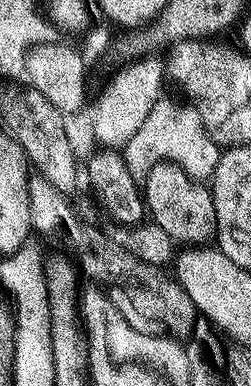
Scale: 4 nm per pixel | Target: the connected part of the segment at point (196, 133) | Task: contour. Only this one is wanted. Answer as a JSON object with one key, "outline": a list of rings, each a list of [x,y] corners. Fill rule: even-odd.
{"outline":[[[168,98],[158,100],[151,114],[147,114],[143,126],[135,130],[135,138],[131,138],[131,142],[125,144],[123,155],[127,170],[138,182],[148,179],[155,165],[163,163],[174,164],[195,180],[212,181],[222,149],[207,134],[203,122],[192,107],[184,107]]]}

